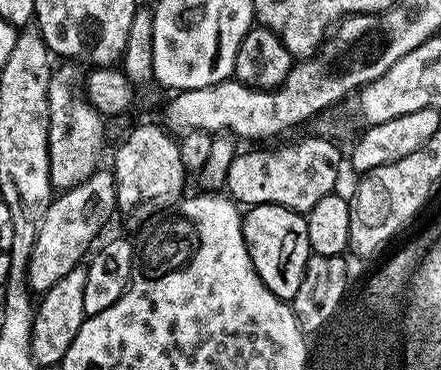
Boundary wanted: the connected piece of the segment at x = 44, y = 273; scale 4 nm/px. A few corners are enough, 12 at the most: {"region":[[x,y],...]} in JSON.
{"region":[[110,171],[54,197],[37,230],[27,286],[47,292],[116,215]]}

